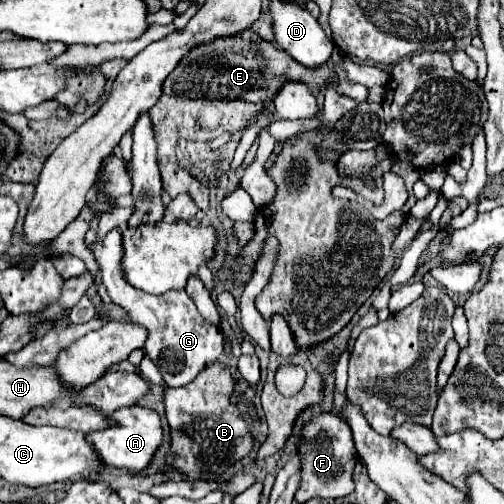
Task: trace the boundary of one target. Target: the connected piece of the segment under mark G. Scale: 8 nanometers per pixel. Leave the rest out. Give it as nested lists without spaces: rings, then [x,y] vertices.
[[[118,229],[108,231],[102,243],[92,245],[92,251],[102,267],[102,282],[110,299],[128,311],[126,315],[128,321],[148,327],[150,335],[144,345],[144,351],[152,359],[152,363],[160,369],[162,377],[170,387],[182,387],[190,383],[204,367],[218,361],[218,357],[222,355],[222,333],[214,325],[200,319],[200,313],[196,311],[196,307],[192,307],[192,299],[188,299],[186,291],[168,291],[164,295],[150,295],[128,283],[128,279],[122,273],[124,247],[122,233]]]

